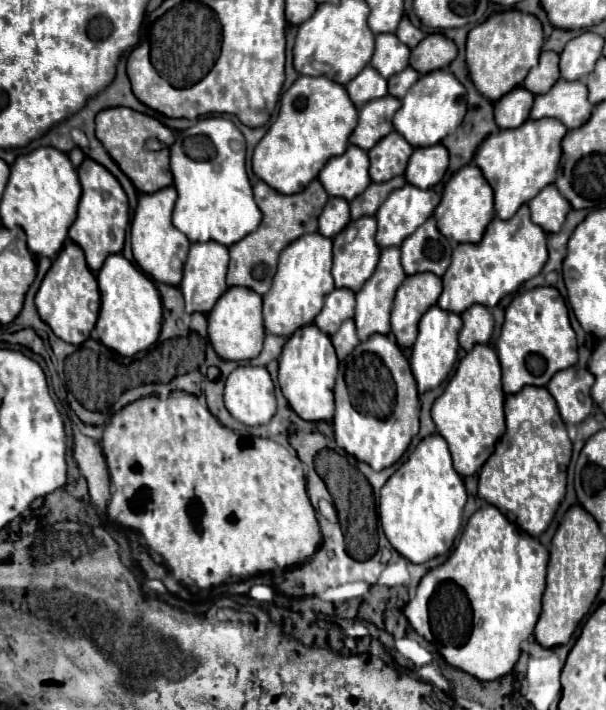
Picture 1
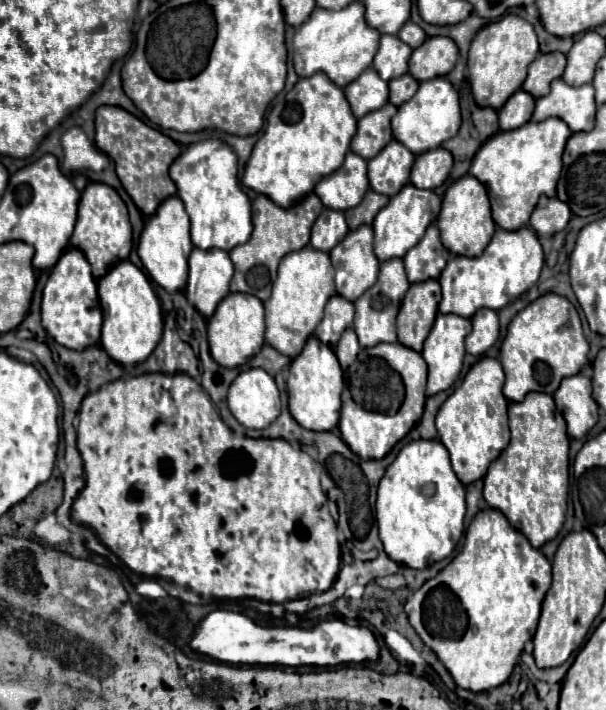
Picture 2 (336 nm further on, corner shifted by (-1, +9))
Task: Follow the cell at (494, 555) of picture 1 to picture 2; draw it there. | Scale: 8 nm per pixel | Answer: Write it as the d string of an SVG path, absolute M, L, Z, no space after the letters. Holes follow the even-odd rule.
M498 509L480 511L470 527L462 551L434 577L428 579L406 603L410 625L448 669L458 687L488 691L508 681L524 645L534 637L546 591L550 589L550 561L516 531Z

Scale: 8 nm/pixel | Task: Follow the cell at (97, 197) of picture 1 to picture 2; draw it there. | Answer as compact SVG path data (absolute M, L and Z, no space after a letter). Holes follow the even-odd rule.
M88 183L88 187L82 191L80 207L78 207L78 221L76 229L70 241L76 249L80 249L88 263L92 265L92 275L100 279L112 265L124 261L132 249L132 227L128 221L128 211L124 201L118 197L118 193L104 183Z

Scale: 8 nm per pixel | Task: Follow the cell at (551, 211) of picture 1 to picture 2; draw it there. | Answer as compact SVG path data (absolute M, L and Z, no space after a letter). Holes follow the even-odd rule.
M542 197L540 205L532 213L530 227L538 235L556 235L568 225L570 217L572 217L572 213L570 213L570 207L566 203L558 201L556 197L552 197L552 199Z

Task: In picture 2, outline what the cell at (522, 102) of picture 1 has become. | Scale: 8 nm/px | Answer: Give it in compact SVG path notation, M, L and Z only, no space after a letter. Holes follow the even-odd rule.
M522 89L516 91L506 105L498 111L500 117L500 129L508 131L508 129L518 129L520 125L528 123L532 119L534 113L534 97L530 93L524 93Z

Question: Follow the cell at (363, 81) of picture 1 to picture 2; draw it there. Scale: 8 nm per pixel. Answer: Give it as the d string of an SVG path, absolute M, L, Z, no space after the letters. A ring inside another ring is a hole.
M372 67L366 69L348 87L344 87L344 93L356 119L388 103L388 83L382 81L380 75Z

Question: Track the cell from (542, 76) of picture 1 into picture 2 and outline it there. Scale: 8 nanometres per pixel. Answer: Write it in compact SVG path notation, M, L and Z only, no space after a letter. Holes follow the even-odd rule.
M546 53L538 55L532 65L528 67L528 77L522 85L526 93L532 93L532 97L544 97L550 89L550 83L558 77L562 77L566 67L566 55L562 53Z

